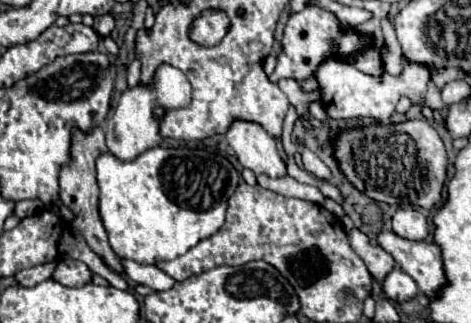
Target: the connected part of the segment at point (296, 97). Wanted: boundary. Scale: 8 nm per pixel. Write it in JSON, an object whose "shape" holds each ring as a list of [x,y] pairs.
{"shape":[[[281,80],[281,82],[279,82],[279,88],[285,92],[285,96],[289,98],[289,102],[295,104],[299,116],[303,114],[305,108],[309,108],[309,104],[311,104],[313,100],[319,100],[319,94],[317,94],[317,92],[305,94],[295,80]]]}

